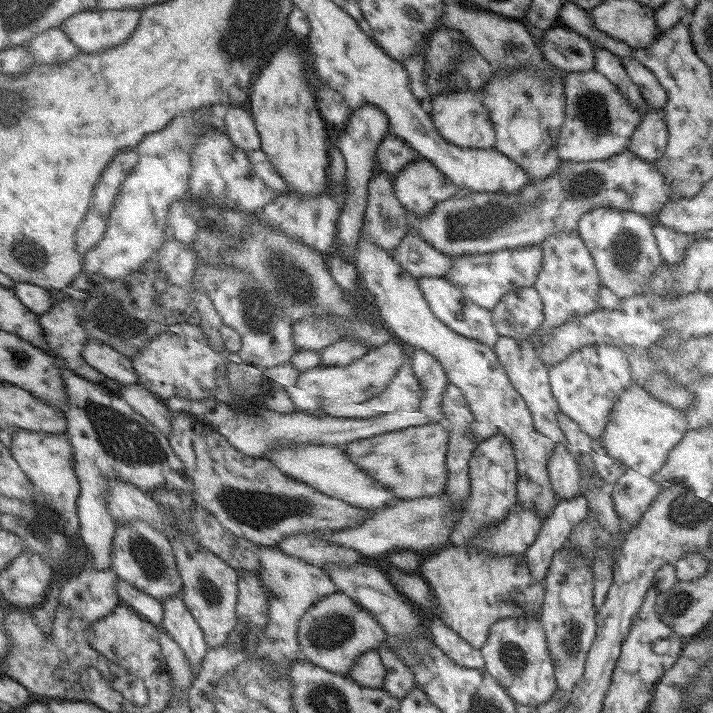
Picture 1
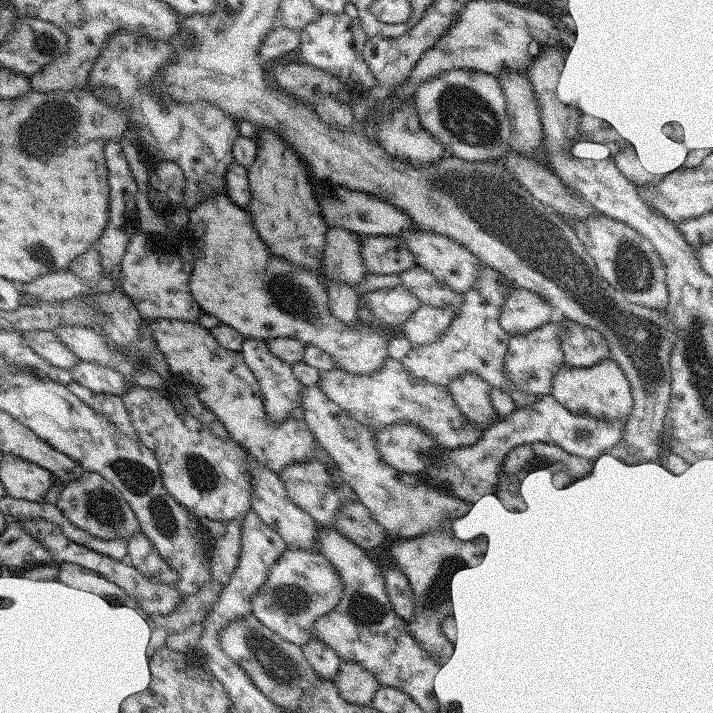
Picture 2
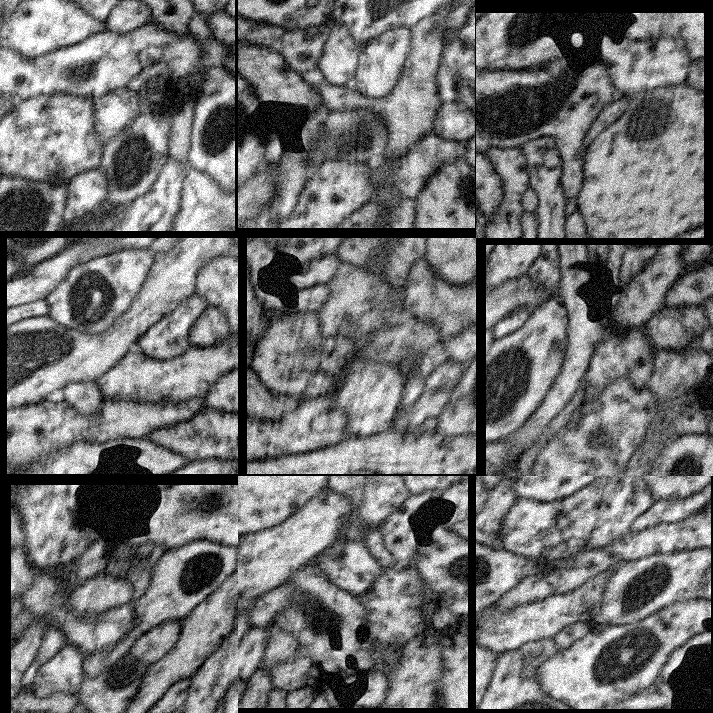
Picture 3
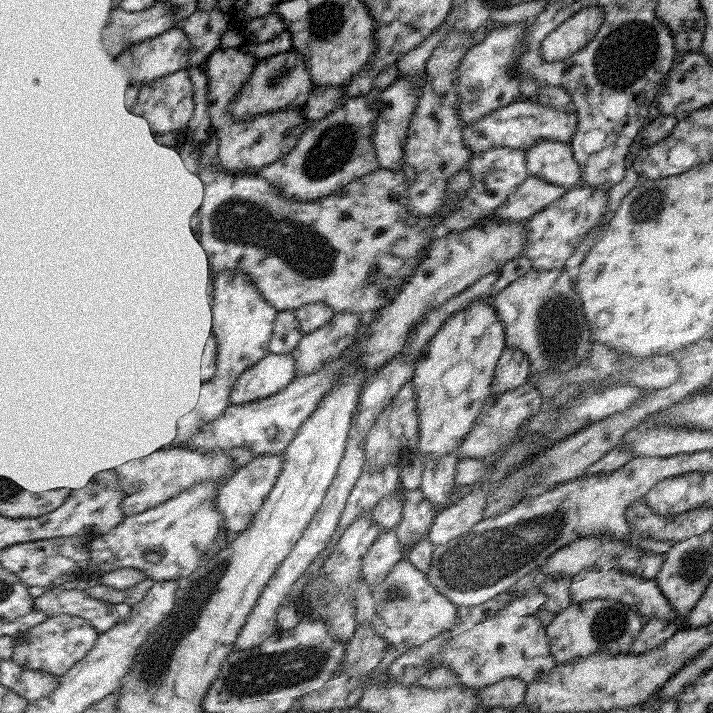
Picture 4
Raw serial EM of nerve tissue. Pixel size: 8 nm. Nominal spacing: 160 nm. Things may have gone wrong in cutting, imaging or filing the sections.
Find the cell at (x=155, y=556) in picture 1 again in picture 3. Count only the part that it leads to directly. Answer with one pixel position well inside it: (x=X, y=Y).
(x=691, y=472)

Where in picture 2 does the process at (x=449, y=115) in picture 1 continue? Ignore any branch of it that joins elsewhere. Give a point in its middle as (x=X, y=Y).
(x=465, y=111)

